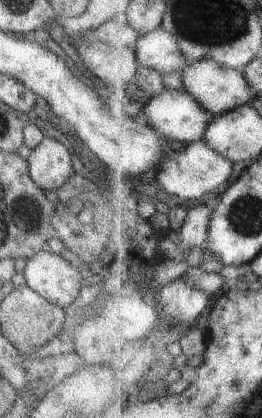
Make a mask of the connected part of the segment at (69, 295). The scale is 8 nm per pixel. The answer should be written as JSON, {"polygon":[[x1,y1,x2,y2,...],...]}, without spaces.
{"polygon":[[41,251,27,262,25,285,51,304,69,308,86,283,80,269,57,253]]}

